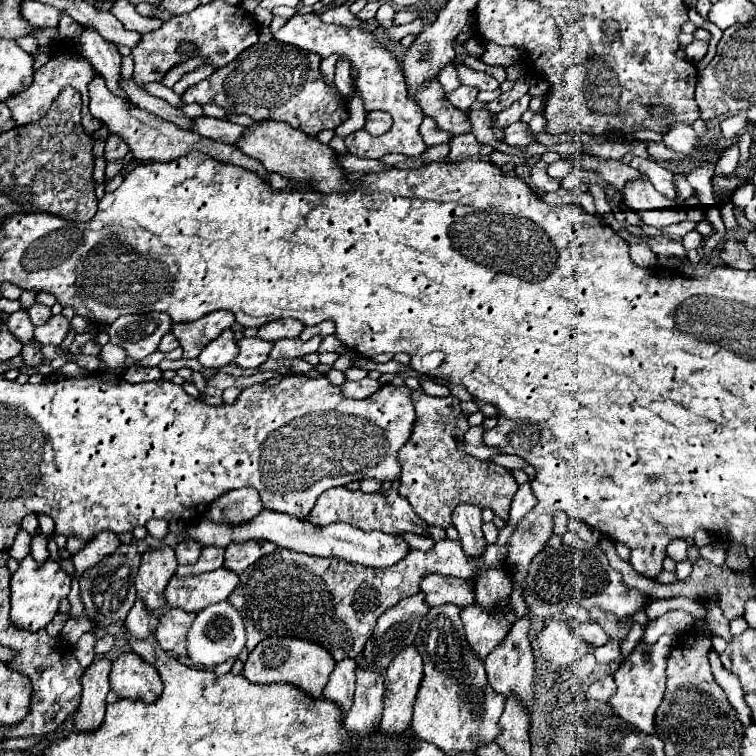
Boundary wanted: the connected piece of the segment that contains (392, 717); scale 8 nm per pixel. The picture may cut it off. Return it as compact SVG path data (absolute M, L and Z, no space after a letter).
M415 646L401 650L387 668L385 676L385 698L383 718L379 732L403 734L409 730L413 700L423 678L423 660Z

